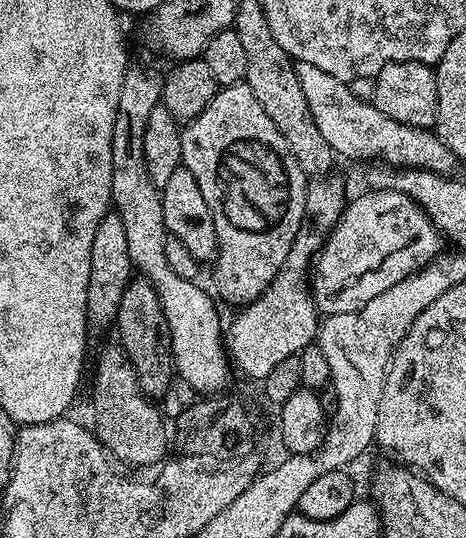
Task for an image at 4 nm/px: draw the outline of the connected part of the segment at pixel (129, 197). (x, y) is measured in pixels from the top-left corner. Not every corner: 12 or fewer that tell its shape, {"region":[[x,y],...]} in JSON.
{"region":[[128,65],[113,120],[111,205],[151,283],[180,379],[231,373],[216,299],[165,260],[145,132],[162,73]]}

